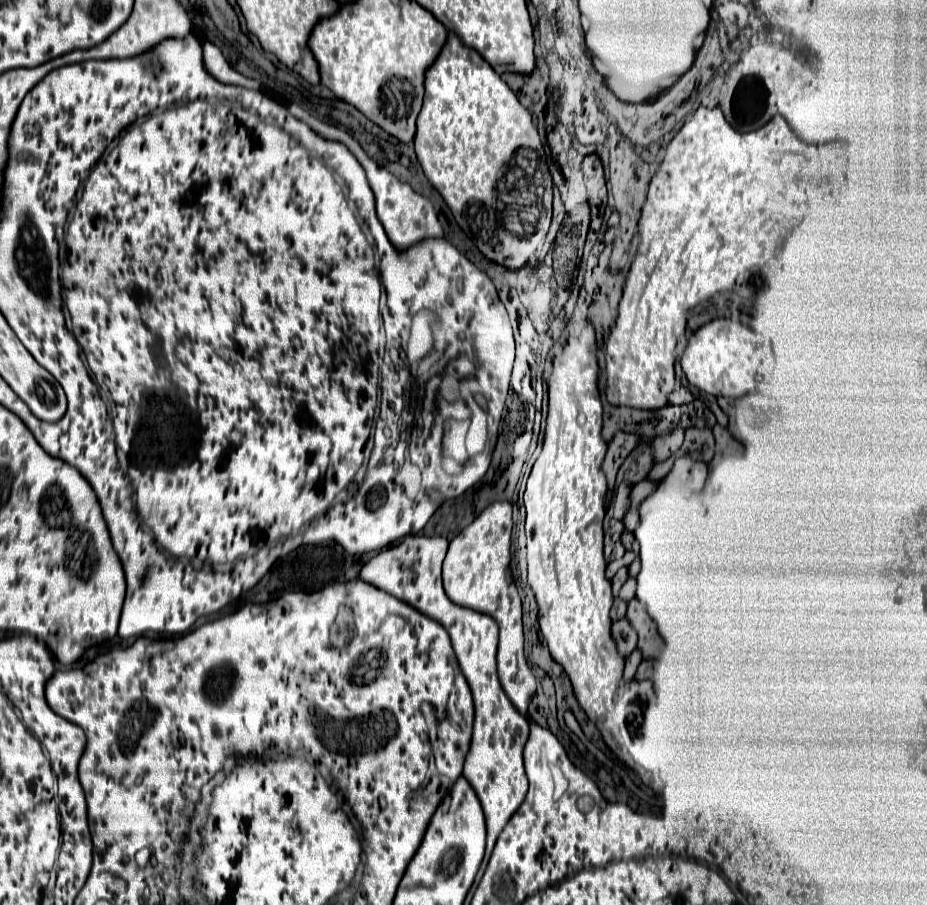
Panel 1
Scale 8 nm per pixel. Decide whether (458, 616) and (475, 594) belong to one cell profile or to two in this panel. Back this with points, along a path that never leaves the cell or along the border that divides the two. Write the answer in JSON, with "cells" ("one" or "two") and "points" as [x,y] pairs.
{"cells":"two","points":[[442,573],[445,593],[455,605],[468,607],[473,609],[473,611],[490,615],[498,623],[499,629]]}

